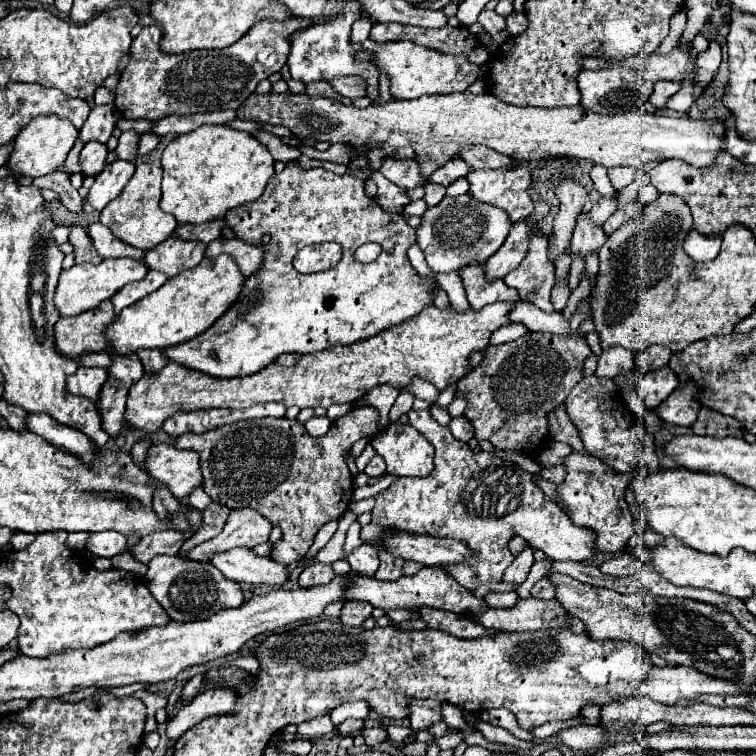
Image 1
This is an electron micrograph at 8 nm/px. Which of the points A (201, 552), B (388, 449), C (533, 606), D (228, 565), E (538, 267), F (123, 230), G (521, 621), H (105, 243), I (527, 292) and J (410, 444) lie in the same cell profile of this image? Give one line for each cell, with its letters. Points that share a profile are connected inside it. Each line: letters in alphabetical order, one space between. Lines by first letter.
A
B J
C G
D
E I
F
H

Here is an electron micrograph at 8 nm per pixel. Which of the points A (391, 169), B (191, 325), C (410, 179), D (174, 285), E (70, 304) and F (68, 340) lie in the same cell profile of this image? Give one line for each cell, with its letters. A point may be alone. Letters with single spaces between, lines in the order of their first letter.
A C
B D
E
F

